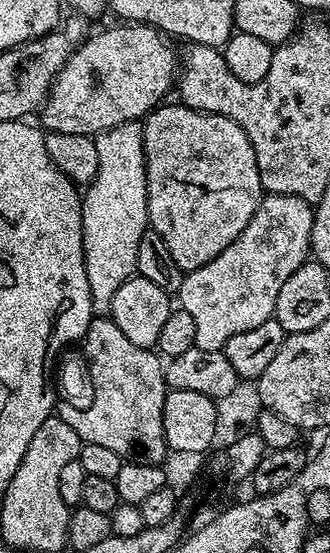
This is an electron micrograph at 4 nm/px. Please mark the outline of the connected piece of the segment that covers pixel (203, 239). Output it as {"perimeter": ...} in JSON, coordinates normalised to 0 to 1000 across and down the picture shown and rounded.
{"perimeter":[[[542,184],[506,188],[464,195],[433,219],[436,293],[448,298],[448,401],[458,418],[476,420],[491,430],[491,438],[503,438],[503,447],[515,450],[527,474],[539,474],[539,481],[567,495],[624,481],[624,474],[661,467],[661,459],[673,459],[673,452],[685,452],[685,445],[697,445],[697,438],[709,438],[709,430],[721,430],[721,423],[733,423],[733,416],[745,416],[758,394],[770,394],[788,371],[794,342],[782,315],[782,293],[770,286],[770,264],[758,257],[758,250],[745,250],[745,242],[712,221],[682,210],[652,210],[633,203],[591,203],[582,195],[561,195]]]}

